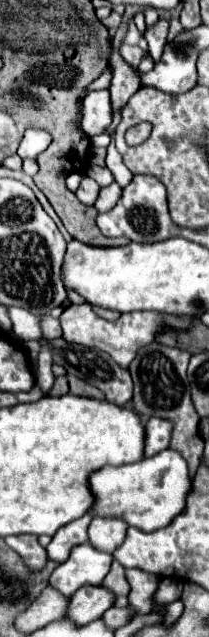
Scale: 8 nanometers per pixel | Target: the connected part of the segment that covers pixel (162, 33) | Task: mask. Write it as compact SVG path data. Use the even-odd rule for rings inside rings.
M159 21L157 25L149 27L147 33L145 33L145 39L149 43L149 55L153 57L153 61L161 59L163 47L167 43L167 29L169 29L169 23L167 21Z

